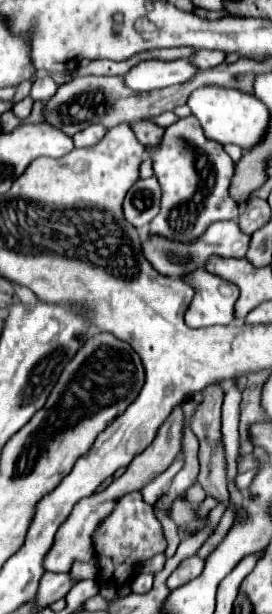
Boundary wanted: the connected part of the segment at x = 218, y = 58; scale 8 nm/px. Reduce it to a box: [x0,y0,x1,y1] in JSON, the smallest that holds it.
[192,50,226,68]

